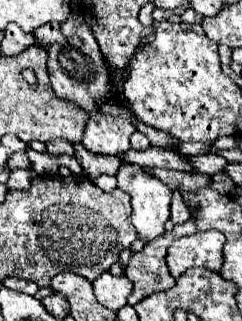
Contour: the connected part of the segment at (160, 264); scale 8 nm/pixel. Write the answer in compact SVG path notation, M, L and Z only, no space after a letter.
M192 213L192 217L186 223L176 225L172 231L162 233L162 237L156 237L154 241L148 241L142 251L134 253L134 257L126 267L126 277L134 283L134 291L128 297L130 305L142 301L144 297L156 291L166 291L174 287L176 281L168 271L166 251L174 239L182 235L192 235L194 231L198 229L194 225L194 213Z

